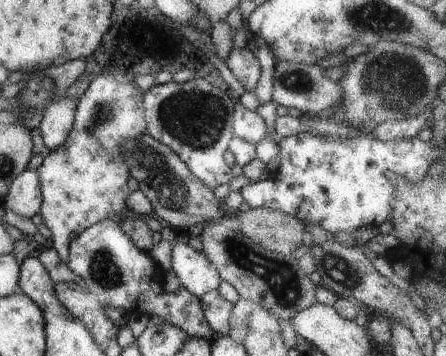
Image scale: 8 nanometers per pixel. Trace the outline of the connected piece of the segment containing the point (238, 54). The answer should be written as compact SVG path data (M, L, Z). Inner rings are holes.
M247 46L244 48L233 47L225 58L225 63L248 91L253 91L257 87L257 82L261 77L261 66Z

